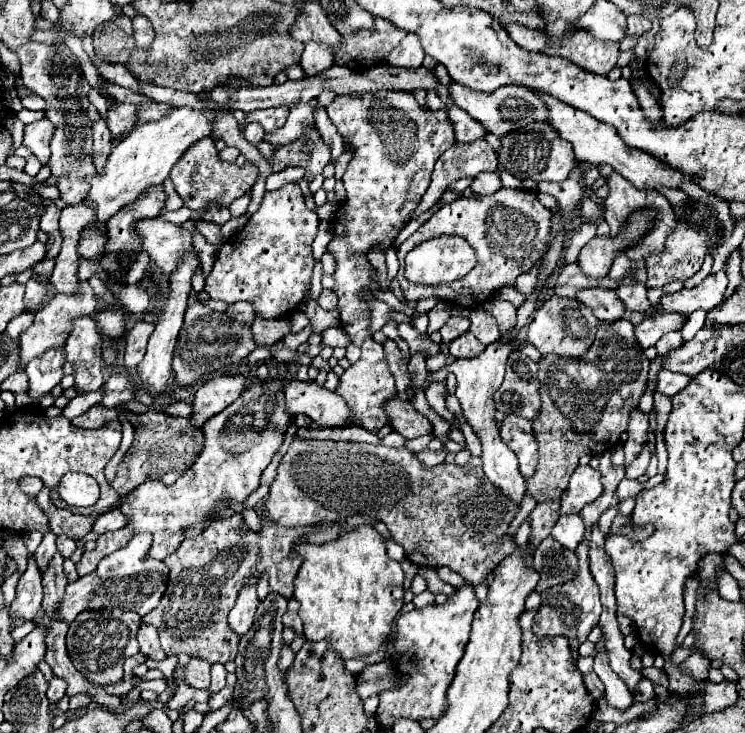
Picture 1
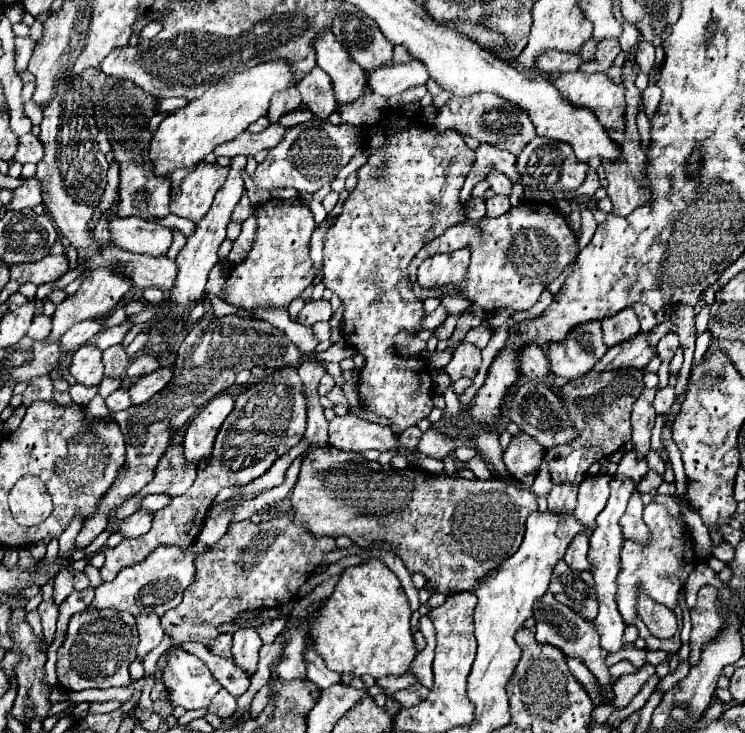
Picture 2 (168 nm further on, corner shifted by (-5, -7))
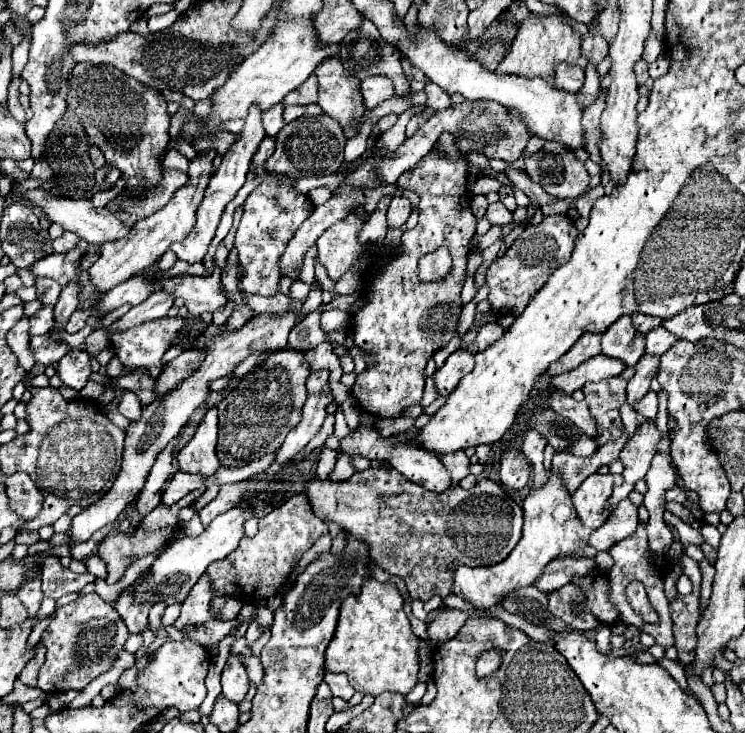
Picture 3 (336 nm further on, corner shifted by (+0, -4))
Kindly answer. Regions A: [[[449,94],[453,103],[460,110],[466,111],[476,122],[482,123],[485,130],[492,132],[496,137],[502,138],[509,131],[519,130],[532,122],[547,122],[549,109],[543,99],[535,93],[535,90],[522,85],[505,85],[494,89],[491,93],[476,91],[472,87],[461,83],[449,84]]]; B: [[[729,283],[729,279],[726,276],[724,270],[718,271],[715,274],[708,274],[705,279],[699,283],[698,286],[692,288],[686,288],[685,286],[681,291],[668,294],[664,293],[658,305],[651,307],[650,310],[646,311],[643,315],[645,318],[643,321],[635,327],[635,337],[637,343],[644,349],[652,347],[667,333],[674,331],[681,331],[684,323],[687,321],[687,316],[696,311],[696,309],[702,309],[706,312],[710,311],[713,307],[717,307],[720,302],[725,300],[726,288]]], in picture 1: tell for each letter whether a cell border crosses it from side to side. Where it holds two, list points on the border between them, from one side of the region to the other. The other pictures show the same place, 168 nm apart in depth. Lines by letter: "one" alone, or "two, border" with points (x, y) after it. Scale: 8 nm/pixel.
A: one
B: two, border (687, 315), (671, 311), (645, 317)

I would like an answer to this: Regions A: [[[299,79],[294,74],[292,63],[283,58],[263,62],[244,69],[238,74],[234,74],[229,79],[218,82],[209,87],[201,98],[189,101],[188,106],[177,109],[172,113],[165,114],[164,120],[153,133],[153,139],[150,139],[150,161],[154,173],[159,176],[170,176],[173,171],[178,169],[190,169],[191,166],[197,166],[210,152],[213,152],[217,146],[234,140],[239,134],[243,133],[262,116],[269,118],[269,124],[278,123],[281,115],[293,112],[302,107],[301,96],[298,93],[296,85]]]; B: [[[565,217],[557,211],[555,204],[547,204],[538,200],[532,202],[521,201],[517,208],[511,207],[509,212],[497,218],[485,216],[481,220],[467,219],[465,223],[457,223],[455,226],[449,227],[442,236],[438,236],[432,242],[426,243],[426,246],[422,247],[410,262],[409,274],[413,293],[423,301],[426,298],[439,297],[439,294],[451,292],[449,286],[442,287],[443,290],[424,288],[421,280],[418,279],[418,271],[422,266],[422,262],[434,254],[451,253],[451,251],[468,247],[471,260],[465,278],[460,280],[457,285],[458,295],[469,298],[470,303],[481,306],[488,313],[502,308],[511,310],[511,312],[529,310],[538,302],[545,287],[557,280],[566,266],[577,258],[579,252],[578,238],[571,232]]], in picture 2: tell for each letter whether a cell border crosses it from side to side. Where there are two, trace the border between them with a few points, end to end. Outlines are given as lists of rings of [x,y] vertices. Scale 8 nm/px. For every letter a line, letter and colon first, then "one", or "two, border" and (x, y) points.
A: two, border (295, 87), (292, 86), (277, 91), (269, 100), (266, 115)
B: one

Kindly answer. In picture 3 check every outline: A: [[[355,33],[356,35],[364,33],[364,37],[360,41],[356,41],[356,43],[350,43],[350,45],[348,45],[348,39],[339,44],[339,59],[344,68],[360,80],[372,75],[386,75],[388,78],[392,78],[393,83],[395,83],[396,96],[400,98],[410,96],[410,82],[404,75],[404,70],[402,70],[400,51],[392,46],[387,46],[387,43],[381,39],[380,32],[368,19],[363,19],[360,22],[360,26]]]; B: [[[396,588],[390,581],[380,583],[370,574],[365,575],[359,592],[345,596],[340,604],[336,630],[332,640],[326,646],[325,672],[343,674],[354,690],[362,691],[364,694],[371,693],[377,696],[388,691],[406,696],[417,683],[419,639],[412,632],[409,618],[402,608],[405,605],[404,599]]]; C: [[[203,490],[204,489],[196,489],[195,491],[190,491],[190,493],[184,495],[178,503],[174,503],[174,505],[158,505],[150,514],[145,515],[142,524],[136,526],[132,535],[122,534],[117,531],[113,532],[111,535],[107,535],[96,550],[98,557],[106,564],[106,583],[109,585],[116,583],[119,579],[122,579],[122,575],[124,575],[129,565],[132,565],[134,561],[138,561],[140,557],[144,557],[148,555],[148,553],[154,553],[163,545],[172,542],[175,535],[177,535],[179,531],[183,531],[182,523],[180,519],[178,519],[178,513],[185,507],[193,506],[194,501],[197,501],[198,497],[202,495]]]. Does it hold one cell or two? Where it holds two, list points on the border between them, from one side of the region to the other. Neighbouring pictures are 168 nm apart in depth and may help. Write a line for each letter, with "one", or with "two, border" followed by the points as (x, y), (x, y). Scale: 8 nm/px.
A: one
B: one
C: one

